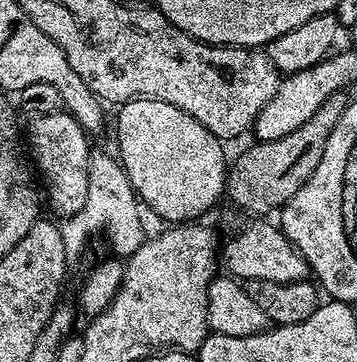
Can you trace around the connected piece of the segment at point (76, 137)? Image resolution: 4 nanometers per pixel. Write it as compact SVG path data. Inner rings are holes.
M64 110L34 116L28 122L30 124L29 136L27 132L27 148L31 153L36 175L43 185L43 196L47 201L48 211L50 208L54 212L52 213L54 217L59 216L57 218L68 218L78 214L79 210L83 209L87 195L90 137L81 129L77 119Z

